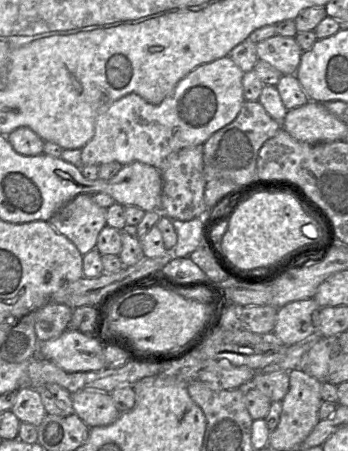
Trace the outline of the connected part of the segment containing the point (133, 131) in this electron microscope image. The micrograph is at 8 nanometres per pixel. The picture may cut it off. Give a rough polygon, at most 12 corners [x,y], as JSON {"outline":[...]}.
{"outline":[[203,64],[160,104],[131,93],[95,120],[82,165],[163,168],[239,114],[244,72]]}

